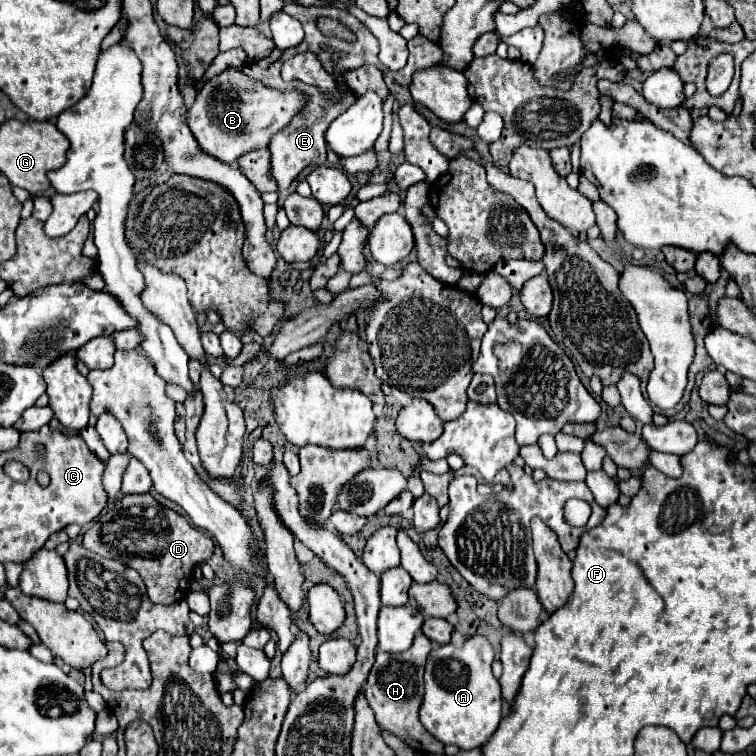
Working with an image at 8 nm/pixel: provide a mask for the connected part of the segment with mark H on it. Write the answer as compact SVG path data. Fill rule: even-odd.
M419 631L415 635L411 649L403 653L377 653L377 659L369 671L363 691L383 731L409 743L409 747L415 749L417 753L443 755L443 743L437 741L431 733L427 733L427 729L419 721L419 705L423 701L423 671L425 671L425 661L431 649L433 649L433 643Z

